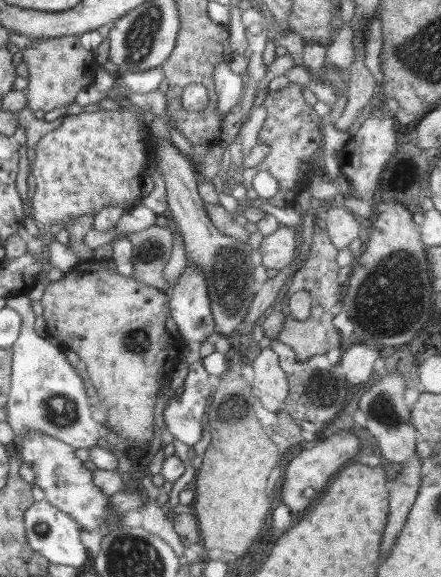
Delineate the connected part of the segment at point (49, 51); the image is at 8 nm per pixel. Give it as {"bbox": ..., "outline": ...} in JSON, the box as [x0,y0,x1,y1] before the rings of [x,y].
{"bbox":[23,36,99,112],"outline":[[[67,36],[53,39],[37,39],[23,49],[23,62],[27,64],[28,86],[26,98],[28,108],[33,112],[41,109],[48,112],[65,107],[76,101],[79,91],[91,85],[95,73],[99,69],[93,51],[83,49],[79,36]]]}

